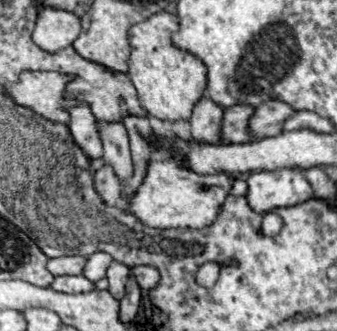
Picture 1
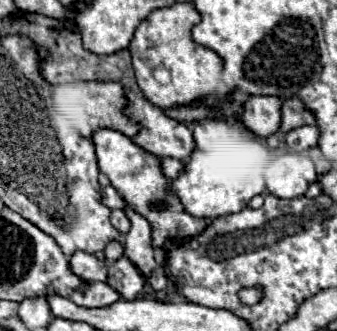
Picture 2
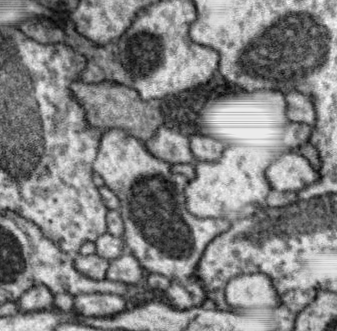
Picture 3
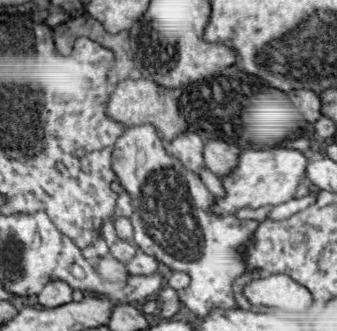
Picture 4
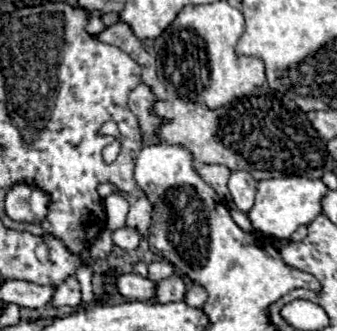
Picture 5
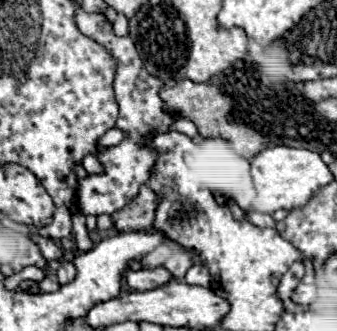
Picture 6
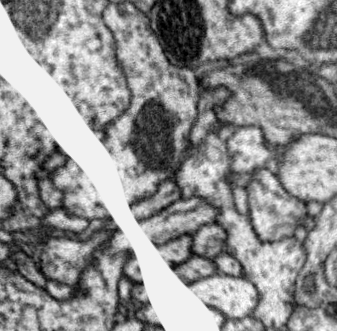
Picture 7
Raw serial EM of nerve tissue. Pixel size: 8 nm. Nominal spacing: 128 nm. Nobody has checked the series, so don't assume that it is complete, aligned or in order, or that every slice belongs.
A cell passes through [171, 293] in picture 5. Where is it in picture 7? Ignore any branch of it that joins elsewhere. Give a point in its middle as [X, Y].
[208, 241]

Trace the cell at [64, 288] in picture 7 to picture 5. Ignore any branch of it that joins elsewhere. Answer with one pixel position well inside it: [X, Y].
[20, 294]

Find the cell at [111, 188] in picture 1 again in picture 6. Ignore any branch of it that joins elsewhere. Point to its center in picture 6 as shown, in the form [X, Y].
[139, 214]

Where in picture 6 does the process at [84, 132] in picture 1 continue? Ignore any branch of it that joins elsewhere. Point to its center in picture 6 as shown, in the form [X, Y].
[246, 263]

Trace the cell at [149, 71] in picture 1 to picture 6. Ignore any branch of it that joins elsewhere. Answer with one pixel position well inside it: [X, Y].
[176, 31]

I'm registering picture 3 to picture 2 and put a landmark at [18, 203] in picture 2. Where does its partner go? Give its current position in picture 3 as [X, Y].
[9, 203]

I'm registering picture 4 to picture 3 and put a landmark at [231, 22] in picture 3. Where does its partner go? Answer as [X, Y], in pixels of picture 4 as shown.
[241, 24]

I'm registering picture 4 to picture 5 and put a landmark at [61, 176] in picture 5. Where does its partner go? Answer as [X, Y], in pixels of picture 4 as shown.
[48, 168]

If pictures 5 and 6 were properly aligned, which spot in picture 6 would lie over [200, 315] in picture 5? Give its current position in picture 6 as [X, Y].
[194, 297]

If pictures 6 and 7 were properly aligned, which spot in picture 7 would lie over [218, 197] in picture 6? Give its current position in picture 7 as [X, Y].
[225, 194]

